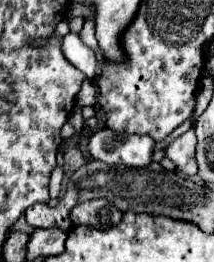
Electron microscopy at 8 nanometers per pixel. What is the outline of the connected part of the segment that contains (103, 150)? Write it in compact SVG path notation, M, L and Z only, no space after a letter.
M104 128L90 136L88 152L90 156L106 164L124 164L142 168L152 162L154 140L150 136L112 134L110 128Z

